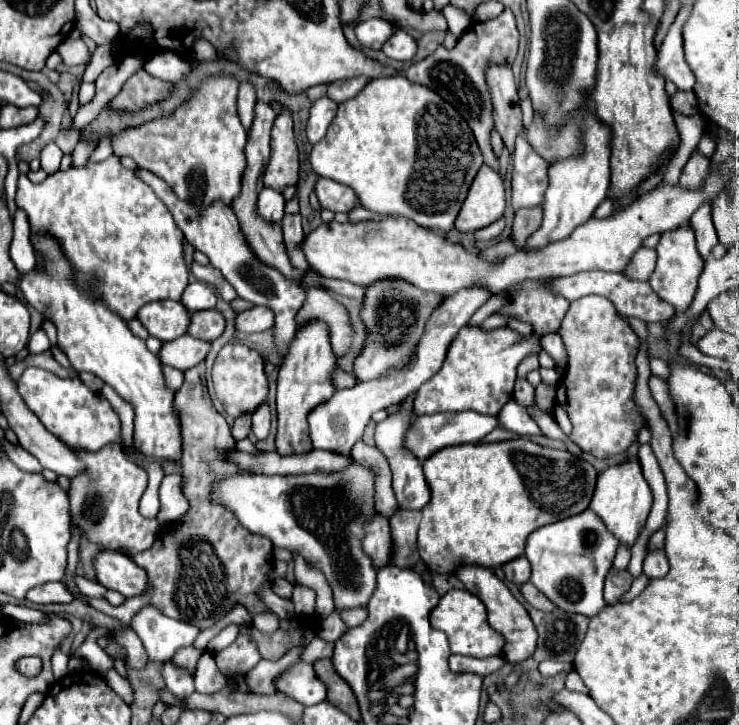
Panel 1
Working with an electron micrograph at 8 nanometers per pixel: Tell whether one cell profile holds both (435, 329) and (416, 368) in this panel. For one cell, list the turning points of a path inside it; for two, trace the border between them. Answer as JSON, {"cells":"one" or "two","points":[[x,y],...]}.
{"cells":"one","points":[[417,367]]}

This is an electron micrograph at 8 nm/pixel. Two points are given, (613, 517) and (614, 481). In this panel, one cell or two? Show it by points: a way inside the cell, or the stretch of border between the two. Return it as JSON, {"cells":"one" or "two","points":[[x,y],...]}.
{"cells":"one","points":[[622,491]]}

